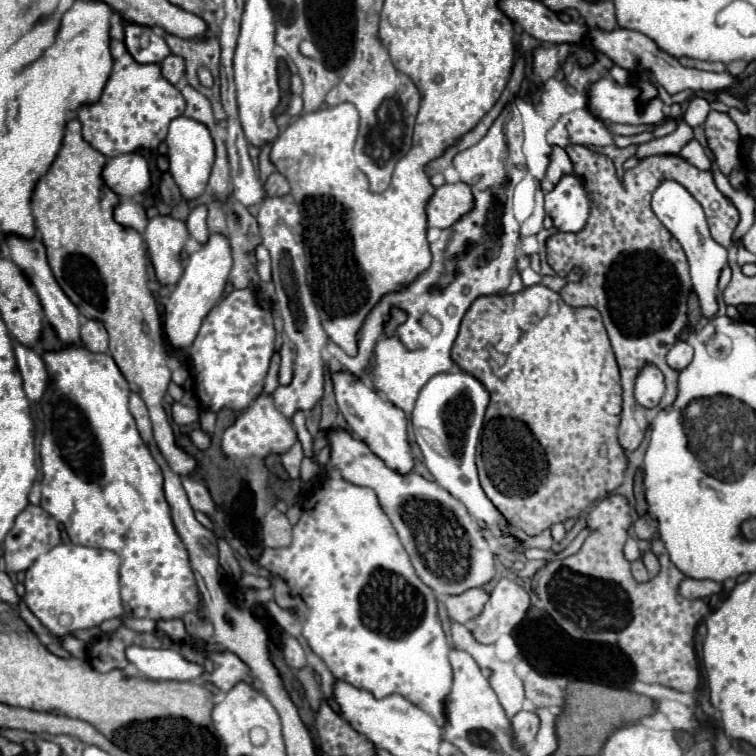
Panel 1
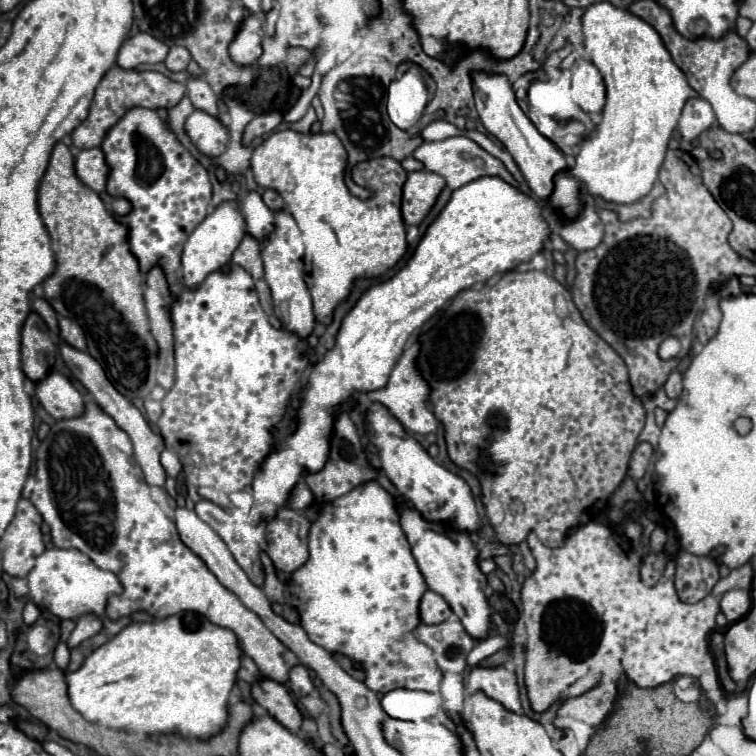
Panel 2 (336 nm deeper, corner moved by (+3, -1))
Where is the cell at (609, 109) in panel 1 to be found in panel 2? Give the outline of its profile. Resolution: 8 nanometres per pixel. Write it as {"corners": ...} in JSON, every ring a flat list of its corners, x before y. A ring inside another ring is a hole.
{"corners":[[579,61,573,69,573,95,583,111,601,113,605,105,605,85,599,69,591,61]]}

